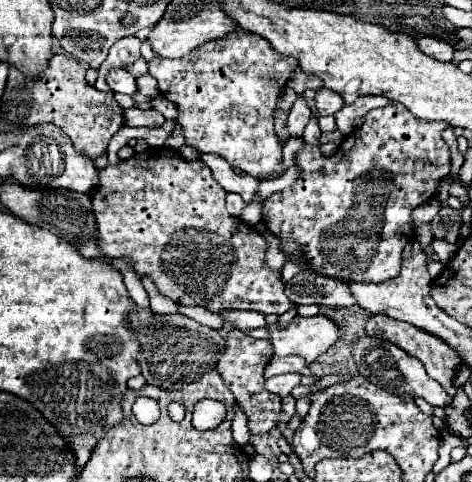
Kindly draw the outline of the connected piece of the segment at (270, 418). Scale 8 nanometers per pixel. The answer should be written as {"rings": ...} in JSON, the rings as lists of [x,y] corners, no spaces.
{"rings":[[[233,329],[227,337],[227,349],[217,363],[217,369],[219,369],[225,385],[231,389],[231,393],[235,395],[237,403],[241,405],[243,413],[249,419],[249,423],[247,423],[249,433],[255,437],[265,435],[273,427],[277,427],[279,417],[281,417],[281,397],[265,389],[263,371],[271,357],[273,357],[273,347],[271,347],[269,339],[255,339],[239,329]]]}

